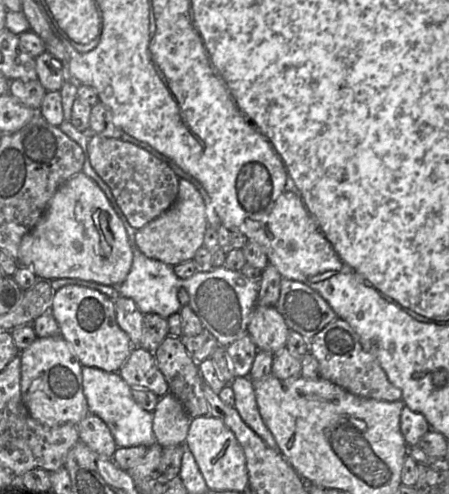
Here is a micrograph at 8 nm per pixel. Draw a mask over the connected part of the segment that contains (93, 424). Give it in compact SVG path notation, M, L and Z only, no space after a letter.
M89 413L77 427L81 442L102 456L113 457L117 445L110 429L101 418Z

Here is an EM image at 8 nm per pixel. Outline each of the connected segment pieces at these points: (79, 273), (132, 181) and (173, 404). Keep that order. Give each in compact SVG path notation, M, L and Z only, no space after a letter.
M81 171L58 188L40 220L23 237L17 262L19 267L30 269L38 280L75 278L118 287L124 282L131 269L133 253L126 229L105 193L96 182Z
M90 133L88 153L92 168L109 186L118 206L135 230L162 215L176 201L180 178L167 163L146 150L120 138Z
M170 392L159 398L153 413L153 433L163 448L185 443L191 417Z

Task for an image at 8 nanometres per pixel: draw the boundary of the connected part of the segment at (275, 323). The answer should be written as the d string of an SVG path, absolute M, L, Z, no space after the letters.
M256 305L250 316L247 334L258 350L275 354L286 347L289 329L276 307Z

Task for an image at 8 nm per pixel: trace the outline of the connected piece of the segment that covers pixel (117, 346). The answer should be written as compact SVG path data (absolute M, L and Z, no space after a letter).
M67 285L54 292L50 309L59 325L59 335L70 344L82 366L106 372L120 370L134 346L116 322L114 300L94 289Z

